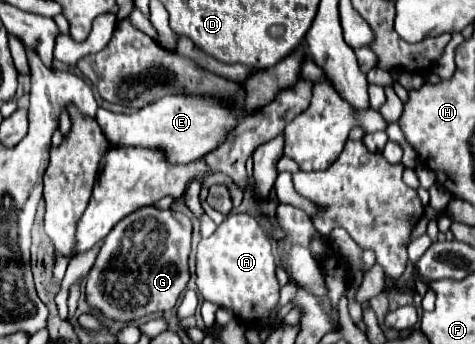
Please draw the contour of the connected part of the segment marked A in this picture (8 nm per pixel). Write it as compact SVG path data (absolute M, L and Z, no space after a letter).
M230 213L208 239L200 241L198 257L196 257L196 275L198 275L196 285L200 295L216 305L232 307L242 323L252 323L262 317L268 317L270 309L276 307L278 303L280 285L276 279L276 253L272 253L272 245L268 237L262 233L256 219L248 213Z

